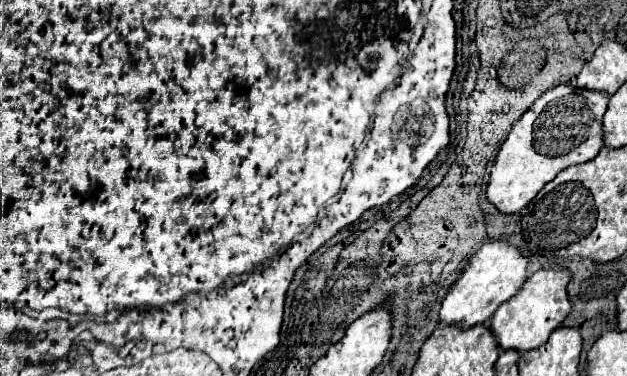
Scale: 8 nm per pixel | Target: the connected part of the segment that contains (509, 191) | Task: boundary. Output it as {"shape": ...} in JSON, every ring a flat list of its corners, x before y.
{"shape":[[558,84,546,90,512,126,502,144,488,182,488,200,504,214,514,214,528,206,540,188,568,166,584,164,598,156,604,146,604,112,610,96,588,92,572,84]]}

